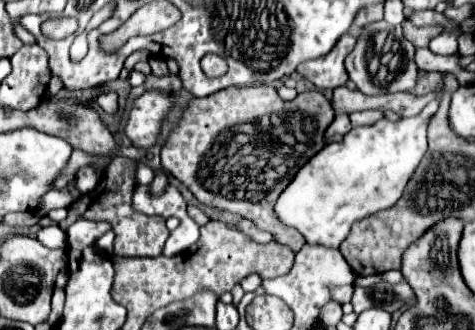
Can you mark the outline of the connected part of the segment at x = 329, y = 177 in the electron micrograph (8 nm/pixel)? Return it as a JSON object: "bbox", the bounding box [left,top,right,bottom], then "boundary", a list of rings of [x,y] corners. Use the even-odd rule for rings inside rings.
{"bbox":[275,91,443,247],"boundary":[[[439,91],[436,98],[415,117],[409,119],[399,119],[399,121],[389,121],[389,119],[379,119],[373,125],[363,125],[351,129],[343,141],[339,143],[329,143],[319,151],[299,173],[295,175],[295,181],[287,185],[287,189],[281,193],[275,213],[277,217],[295,229],[299,229],[305,237],[307,243],[319,243],[327,247],[339,247],[341,241],[347,239],[351,225],[371,217],[373,213],[391,209],[403,195],[405,185],[409,183],[411,175],[415,173],[417,165],[421,163],[423,155],[427,153],[427,125],[429,119],[438,110],[443,91]]]}

